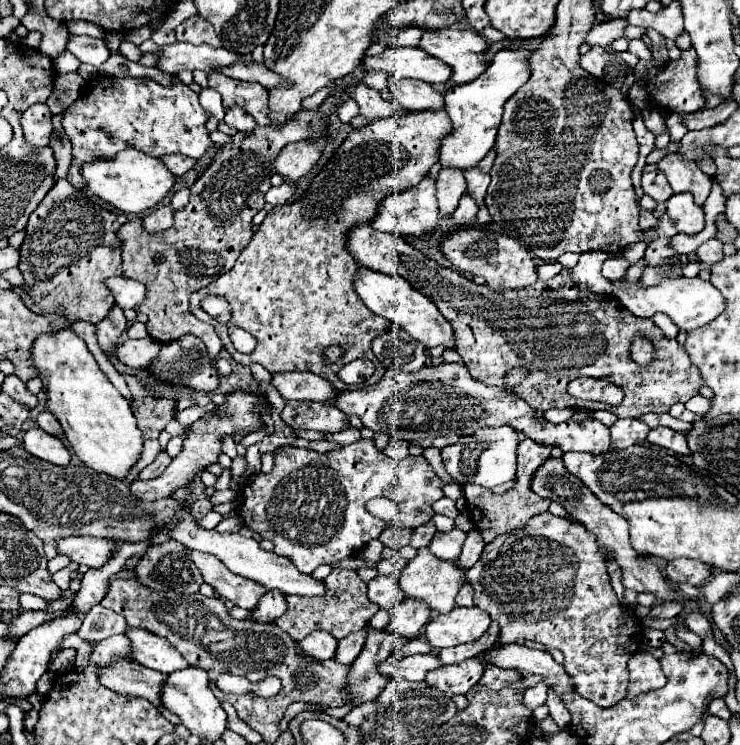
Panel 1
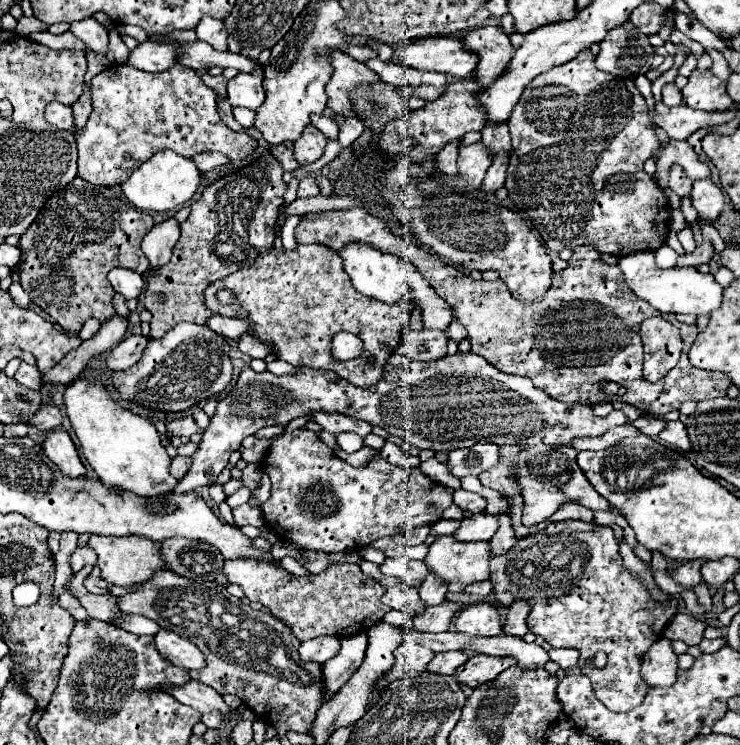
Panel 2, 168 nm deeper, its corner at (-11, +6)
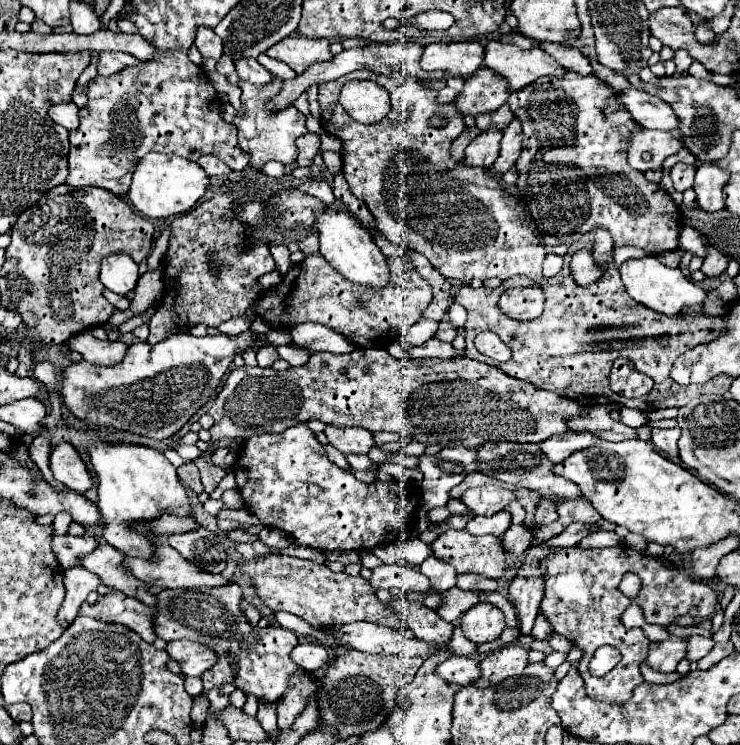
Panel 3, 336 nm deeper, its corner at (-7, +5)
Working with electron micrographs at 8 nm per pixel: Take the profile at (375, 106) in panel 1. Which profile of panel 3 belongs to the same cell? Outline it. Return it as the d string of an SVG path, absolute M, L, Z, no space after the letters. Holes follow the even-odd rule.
M293 35L279 41L279 45L267 49L267 55L287 63L291 69L295 69L297 75L301 75L309 65L329 61L333 57L327 39L307 39L301 35Z

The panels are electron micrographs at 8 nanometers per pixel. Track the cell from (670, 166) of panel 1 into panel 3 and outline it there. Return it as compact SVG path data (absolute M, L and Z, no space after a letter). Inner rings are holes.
M643 129L631 137L631 145L627 149L629 165L637 171L659 169L669 155L675 155L681 149L683 143L679 141L677 133L659 133Z

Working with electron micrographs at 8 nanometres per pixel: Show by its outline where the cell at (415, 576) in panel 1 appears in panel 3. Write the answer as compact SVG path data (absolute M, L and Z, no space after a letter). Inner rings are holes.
M447 531L431 543L437 559L449 563L459 575L475 573L499 579L505 573L505 555L501 539L495 535L475 537L467 531Z

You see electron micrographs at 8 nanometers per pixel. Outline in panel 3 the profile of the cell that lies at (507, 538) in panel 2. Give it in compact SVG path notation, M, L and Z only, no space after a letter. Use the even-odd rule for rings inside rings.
M511 525L505 531L505 535L501 537L501 545L503 545L507 557L513 561L531 545L531 539L533 539L533 535L525 525Z

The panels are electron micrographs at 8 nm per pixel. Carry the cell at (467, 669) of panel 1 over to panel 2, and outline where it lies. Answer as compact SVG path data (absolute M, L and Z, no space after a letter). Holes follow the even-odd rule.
M477 654L477 656L469 658L467 664L463 664L457 670L457 676L455 678L457 678L457 682L463 682L463 684L467 684L471 688L477 688L479 684L485 684L485 682L495 680L495 676L499 676L509 666L515 666L515 660Z

